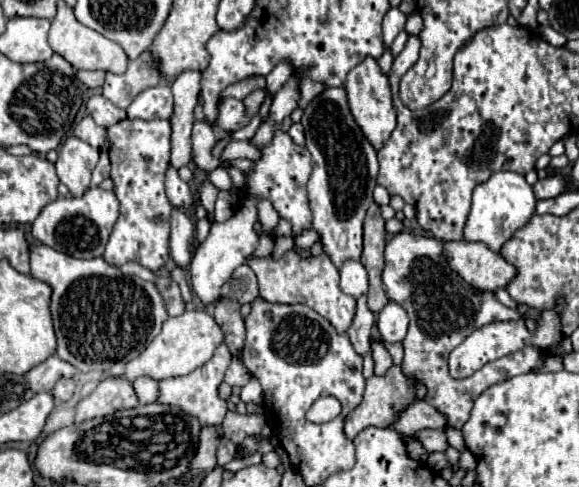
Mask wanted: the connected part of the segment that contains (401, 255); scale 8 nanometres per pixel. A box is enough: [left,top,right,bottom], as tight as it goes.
[383,232,541,428]

